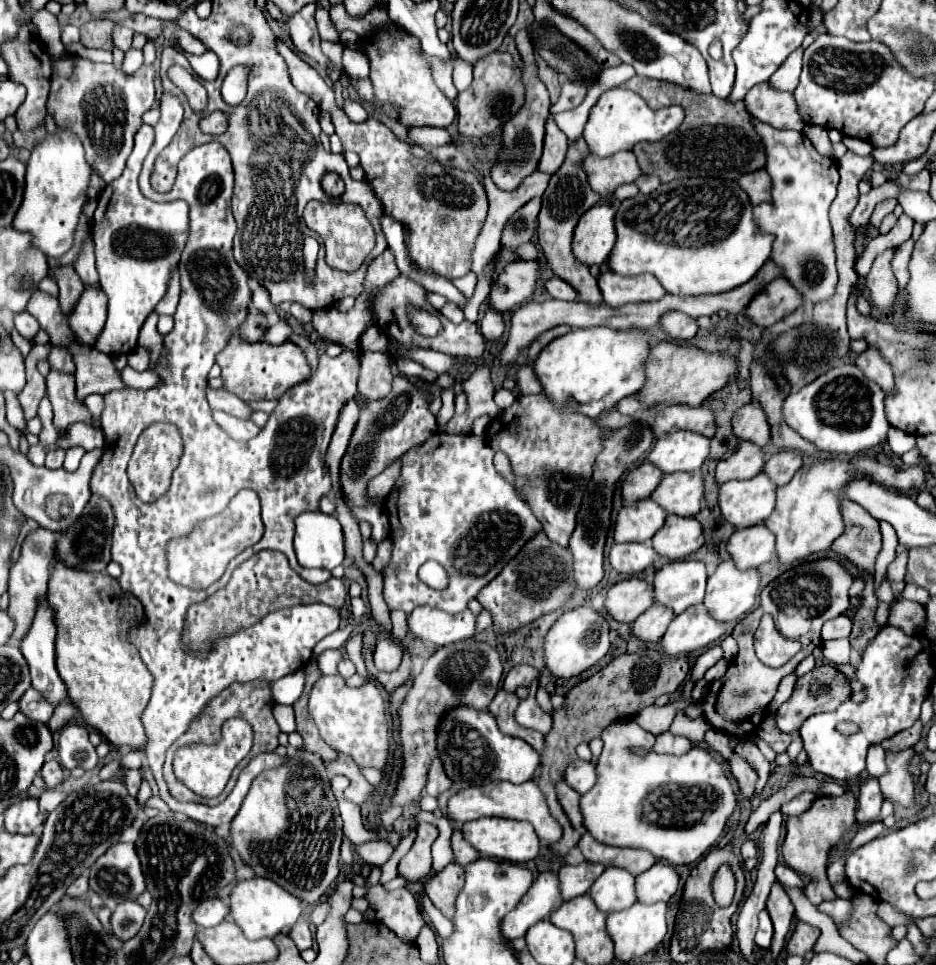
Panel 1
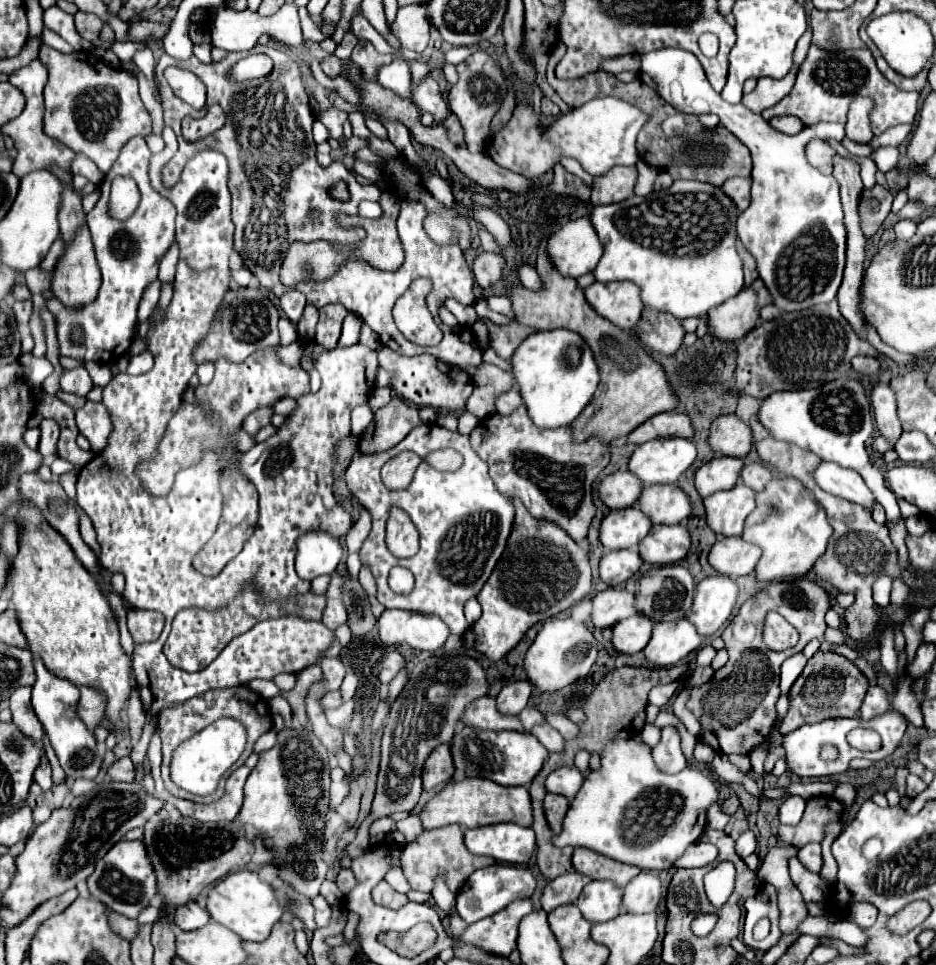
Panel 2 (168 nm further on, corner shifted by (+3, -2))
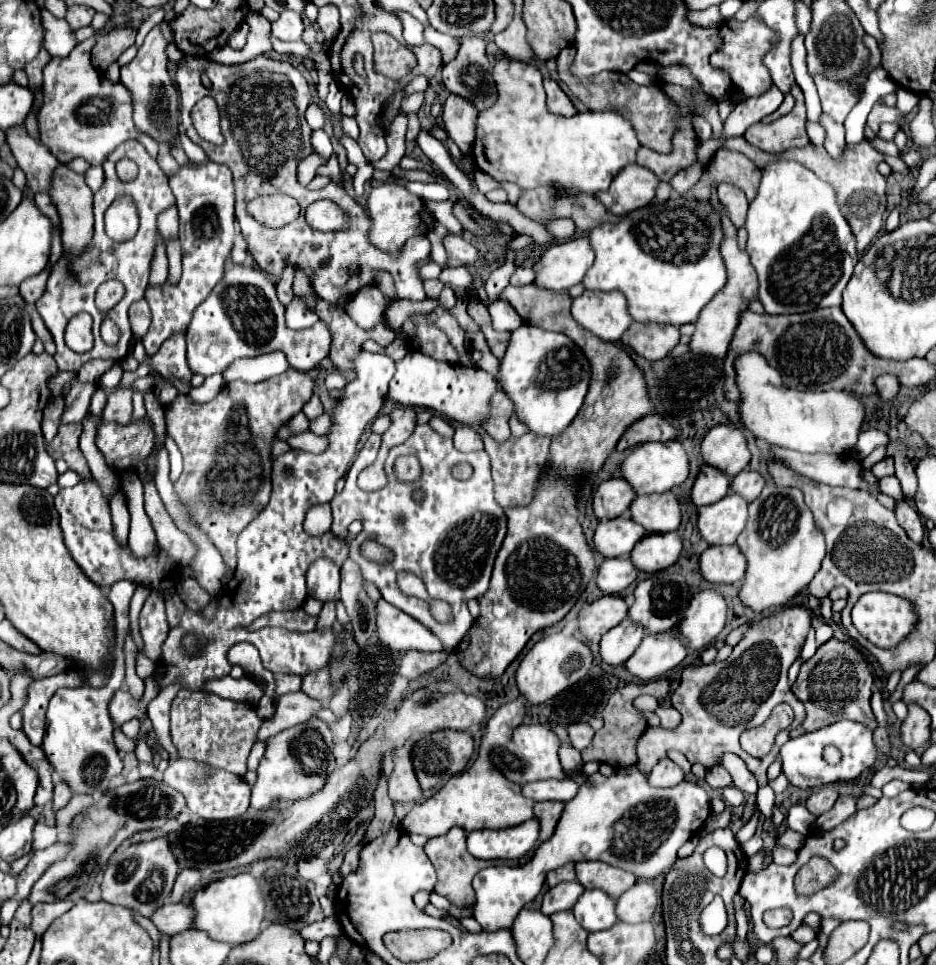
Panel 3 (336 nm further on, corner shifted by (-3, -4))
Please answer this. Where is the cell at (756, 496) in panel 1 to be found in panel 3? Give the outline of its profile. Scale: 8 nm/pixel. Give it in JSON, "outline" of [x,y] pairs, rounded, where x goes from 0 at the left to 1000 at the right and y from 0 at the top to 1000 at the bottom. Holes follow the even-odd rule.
{"outline":[[[777,511],[770,519],[747,525],[745,548],[757,565],[783,565],[798,540],[798,519]]]}

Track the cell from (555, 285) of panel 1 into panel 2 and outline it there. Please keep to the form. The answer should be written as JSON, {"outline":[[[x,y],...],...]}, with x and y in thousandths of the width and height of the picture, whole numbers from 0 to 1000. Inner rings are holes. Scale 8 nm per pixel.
{"outline":[[[559,275],[559,277],[554,279],[554,289],[557,289],[559,297],[563,297],[563,299],[567,299],[567,302],[578,302],[578,299],[580,299],[580,291],[578,291],[578,287],[574,285],[572,277],[567,277],[567,275]]]}

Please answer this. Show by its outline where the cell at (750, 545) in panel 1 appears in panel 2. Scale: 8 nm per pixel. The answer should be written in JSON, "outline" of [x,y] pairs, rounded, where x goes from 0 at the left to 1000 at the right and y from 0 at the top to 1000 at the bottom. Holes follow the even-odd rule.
{"outline":[[[768,556],[757,573],[757,583],[766,590],[766,594],[787,600],[804,594],[811,577],[813,569],[804,567],[804,563],[796,563],[796,559]]]}

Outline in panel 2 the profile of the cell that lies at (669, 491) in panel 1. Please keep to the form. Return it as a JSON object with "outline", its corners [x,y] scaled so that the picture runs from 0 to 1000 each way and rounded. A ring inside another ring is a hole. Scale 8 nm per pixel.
{"outline":[[[696,503],[689,505],[681,523],[696,536],[698,542],[728,542],[738,534],[736,513],[725,503]]]}

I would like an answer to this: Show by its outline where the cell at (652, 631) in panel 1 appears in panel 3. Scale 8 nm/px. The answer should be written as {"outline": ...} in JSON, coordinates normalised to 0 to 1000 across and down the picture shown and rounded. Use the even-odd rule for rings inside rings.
{"outline":[[[668,641],[661,648],[657,648],[655,652],[651,652],[642,664],[640,664],[640,681],[644,687],[651,689],[666,689],[666,685],[670,685],[676,675],[681,673],[683,664],[689,660],[691,656],[687,654],[685,648]]]}

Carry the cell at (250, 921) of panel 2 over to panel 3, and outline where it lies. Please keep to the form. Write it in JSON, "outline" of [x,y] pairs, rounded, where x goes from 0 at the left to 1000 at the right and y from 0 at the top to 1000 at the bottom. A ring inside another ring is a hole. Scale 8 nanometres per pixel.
{"outline":[[[255,905],[251,909],[238,909],[210,921],[204,930],[204,940],[208,944],[206,961],[219,965],[230,975],[243,975],[247,979],[257,979],[270,975],[279,967],[279,954],[283,950],[283,934],[277,923],[275,911],[266,905]]]}

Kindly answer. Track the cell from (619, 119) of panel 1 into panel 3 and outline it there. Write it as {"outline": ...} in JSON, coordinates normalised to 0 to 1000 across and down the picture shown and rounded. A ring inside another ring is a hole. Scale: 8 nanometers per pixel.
{"outline":[[[531,61],[529,67],[527,67],[527,84],[529,84],[529,90],[531,90],[531,105],[529,109],[525,109],[525,113],[516,113],[516,117],[510,119],[510,125],[507,125],[507,148],[505,148],[505,165],[507,165],[507,171],[522,179],[525,183],[529,183],[531,188],[546,188],[550,192],[557,194],[557,198],[563,198],[563,196],[572,196],[576,192],[593,192],[593,196],[606,196],[606,200],[640,200],[640,198],[649,198],[653,188],[659,183],[659,179],[672,171],[672,169],[678,169],[678,159],[681,159],[681,152],[683,152],[683,146],[678,142],[678,134],[674,132],[674,127],[670,123],[666,123],[659,115],[625,115],[625,117],[616,117],[614,121],[599,121],[599,119],[589,119],[582,111],[582,105],[580,105],[580,78],[578,74],[572,69],[572,67],[563,67],[563,65],[557,65],[557,63],[548,63],[548,61]],[[514,144],[514,150],[516,150],[516,167],[512,163],[512,154],[510,154],[510,148]]]}

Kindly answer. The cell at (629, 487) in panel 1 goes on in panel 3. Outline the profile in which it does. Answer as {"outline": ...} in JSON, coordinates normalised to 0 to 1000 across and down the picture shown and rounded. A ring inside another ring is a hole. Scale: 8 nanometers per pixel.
{"outline":[[[655,494],[644,498],[634,511],[634,532],[638,538],[657,538],[672,527],[676,517],[674,503],[663,494]]]}

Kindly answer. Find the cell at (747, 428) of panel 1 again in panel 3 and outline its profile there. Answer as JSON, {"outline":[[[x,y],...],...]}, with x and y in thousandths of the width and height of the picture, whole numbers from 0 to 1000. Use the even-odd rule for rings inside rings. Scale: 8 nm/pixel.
{"outline":[[[766,440],[751,453],[749,472],[755,482],[768,484],[777,494],[785,494],[802,476],[792,445],[779,440]]]}

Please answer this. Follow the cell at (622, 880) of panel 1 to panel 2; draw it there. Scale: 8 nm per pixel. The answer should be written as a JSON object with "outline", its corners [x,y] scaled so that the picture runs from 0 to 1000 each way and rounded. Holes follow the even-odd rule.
{"outline":[[[644,911],[644,913],[631,913],[625,917],[616,940],[629,952],[631,956],[644,956],[663,946],[663,932],[666,921],[657,915]]]}

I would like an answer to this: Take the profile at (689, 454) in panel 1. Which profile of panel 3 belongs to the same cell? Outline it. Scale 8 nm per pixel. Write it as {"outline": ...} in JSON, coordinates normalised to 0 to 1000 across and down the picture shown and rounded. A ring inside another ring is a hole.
{"outline":[[[715,457],[715,459],[691,459],[683,461],[676,469],[668,474],[663,480],[663,492],[666,496],[678,507],[681,513],[696,513],[696,511],[710,511],[717,509],[719,505],[728,503],[734,492],[736,492],[736,480],[734,480],[734,469],[728,463],[725,457]]]}

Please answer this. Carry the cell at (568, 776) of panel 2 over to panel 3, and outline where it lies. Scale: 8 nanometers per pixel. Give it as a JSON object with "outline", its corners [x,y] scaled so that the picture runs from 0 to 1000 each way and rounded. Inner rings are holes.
{"outline":[[[608,805],[601,809],[584,807],[584,809],[569,809],[563,813],[557,813],[557,820],[559,820],[559,824],[563,824],[563,828],[569,828],[569,830],[601,830],[601,832],[606,832],[616,824],[619,813]]]}

